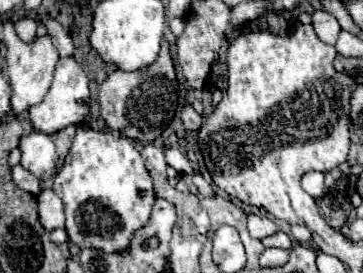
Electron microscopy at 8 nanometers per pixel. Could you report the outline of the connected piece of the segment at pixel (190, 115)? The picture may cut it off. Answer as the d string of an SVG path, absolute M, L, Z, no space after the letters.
M186 105L184 111L182 111L182 121L184 121L184 127L188 131L198 131L200 125L202 125L202 115L198 115L192 105Z

